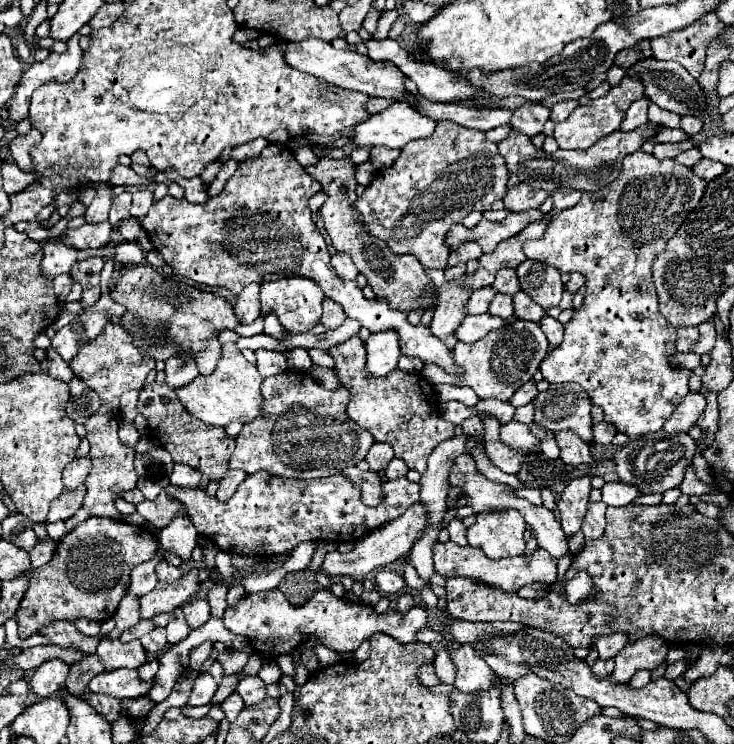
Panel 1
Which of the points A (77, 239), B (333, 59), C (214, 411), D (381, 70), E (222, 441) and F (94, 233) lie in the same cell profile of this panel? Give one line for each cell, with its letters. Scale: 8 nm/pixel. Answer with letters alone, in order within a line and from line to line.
A F
B D
C
E

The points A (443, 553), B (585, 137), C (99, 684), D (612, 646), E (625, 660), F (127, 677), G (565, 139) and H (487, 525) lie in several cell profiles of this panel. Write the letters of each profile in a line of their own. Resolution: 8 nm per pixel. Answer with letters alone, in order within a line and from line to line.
A
B G
C F
D
E
H

